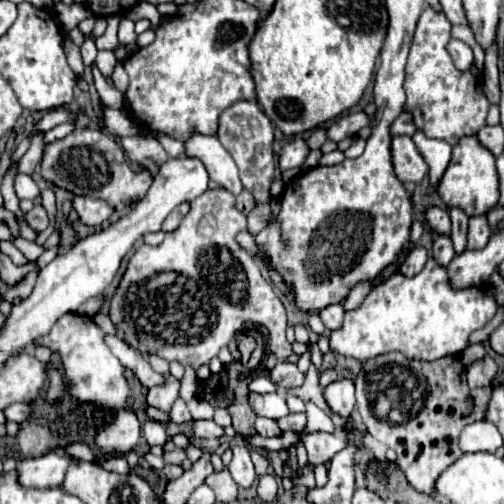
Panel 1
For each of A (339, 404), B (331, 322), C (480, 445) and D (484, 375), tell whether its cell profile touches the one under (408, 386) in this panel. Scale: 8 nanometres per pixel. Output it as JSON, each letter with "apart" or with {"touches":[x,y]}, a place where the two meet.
{"A":{"touches":[354,397]},"B":"apart","C":{"touches":[461,432]},"D":{"touches":[469,386]}}

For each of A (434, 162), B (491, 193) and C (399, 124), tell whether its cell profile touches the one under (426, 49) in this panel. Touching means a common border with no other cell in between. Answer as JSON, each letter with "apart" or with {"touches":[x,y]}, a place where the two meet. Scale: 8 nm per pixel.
{"A":{"touches":[435,137]},"B":{"touches":[464,135]},"C":{"touches":[412,116]}}

